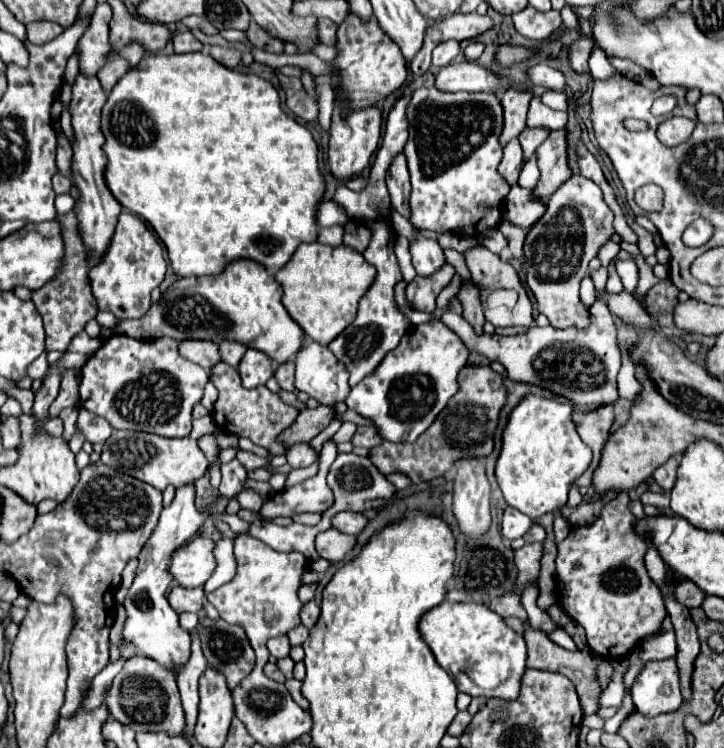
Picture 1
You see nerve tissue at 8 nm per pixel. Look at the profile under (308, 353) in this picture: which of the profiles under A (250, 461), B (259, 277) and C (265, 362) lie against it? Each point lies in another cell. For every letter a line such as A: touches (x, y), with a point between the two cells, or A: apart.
A: apart
B: touches (300, 348)
C: apart

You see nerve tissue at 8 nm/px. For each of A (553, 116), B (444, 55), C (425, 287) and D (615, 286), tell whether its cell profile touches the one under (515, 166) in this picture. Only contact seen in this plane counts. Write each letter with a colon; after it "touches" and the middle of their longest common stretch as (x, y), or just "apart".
A: apart
B: apart
C: apart
D: apart

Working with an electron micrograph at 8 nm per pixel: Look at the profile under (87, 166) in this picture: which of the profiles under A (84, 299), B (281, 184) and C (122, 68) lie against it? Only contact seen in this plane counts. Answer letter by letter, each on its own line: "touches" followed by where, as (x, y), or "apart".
A: touches (81, 237)
B: touches (106, 157)
C: touches (101, 84)

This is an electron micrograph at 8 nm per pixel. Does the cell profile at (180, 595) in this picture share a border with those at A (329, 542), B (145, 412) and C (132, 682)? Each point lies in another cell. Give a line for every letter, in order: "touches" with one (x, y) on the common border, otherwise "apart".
A: apart
B: apart
C: apart

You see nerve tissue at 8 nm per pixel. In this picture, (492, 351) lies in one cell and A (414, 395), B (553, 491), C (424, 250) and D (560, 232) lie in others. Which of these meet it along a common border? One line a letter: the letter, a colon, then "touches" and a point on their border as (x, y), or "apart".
A: touches (455, 334)
B: touches (570, 403)
C: apart
D: touches (574, 326)

